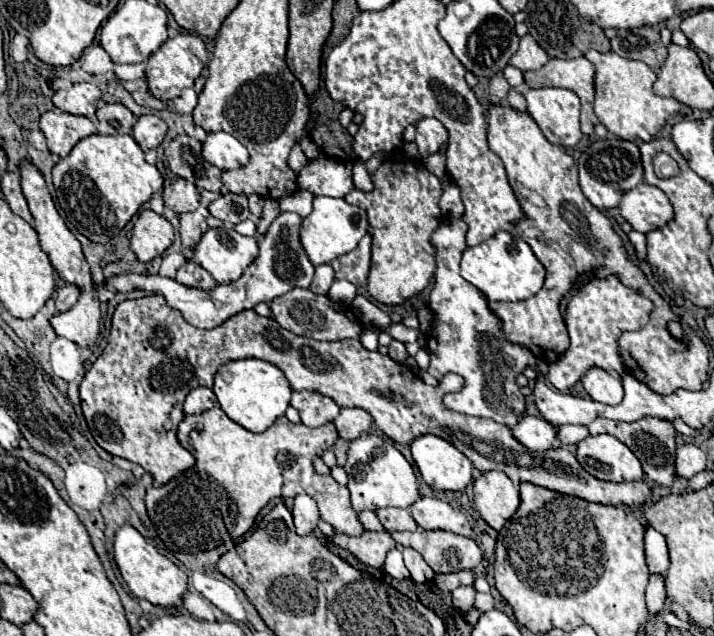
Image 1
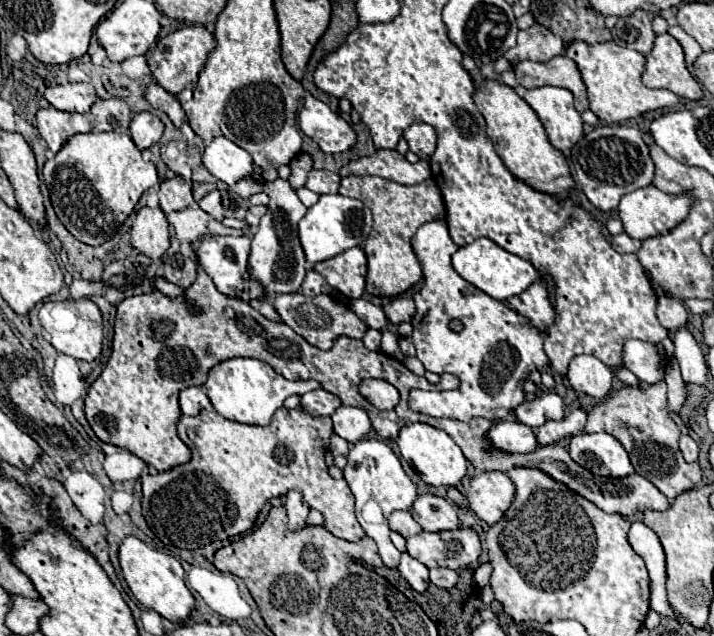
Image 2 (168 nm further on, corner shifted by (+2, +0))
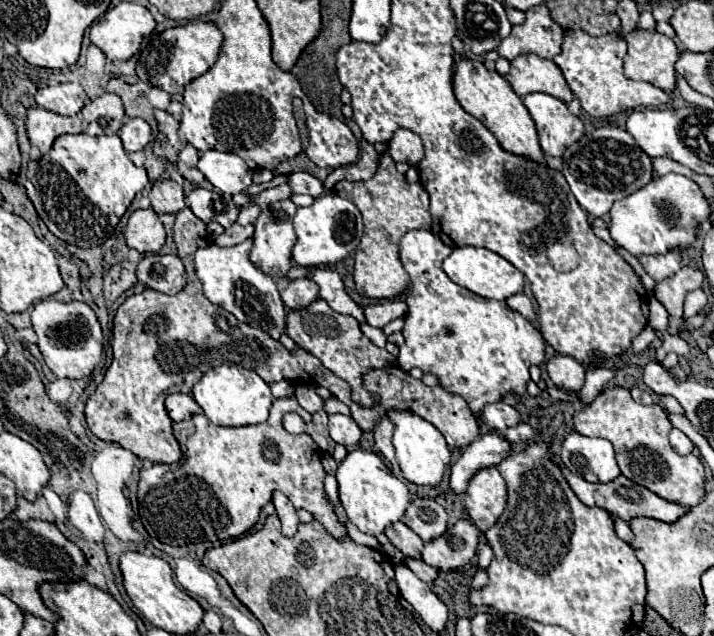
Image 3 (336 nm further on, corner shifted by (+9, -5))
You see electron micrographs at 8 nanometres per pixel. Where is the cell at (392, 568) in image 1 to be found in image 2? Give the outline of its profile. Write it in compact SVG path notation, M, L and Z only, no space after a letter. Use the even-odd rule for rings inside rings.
M361 439L349 449L343 475L355 495L355 513L357 513L361 527L379 545L379 555L383 563L389 569L397 569L401 553L389 539L391 529L387 525L387 517L395 509L409 509L413 505L413 501L417 499L415 483L407 477L407 473L401 467L399 457L391 451L391 447L377 439Z

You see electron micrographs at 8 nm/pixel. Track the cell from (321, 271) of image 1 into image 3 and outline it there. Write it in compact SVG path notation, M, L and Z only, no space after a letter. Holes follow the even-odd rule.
M298 278L292 280L280 296L288 310L302 310L308 308L318 298L318 284L314 284L308 278Z

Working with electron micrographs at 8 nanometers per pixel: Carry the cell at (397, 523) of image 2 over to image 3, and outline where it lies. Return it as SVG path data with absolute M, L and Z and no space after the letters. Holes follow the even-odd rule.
M394 522L392 526L388 526L384 530L384 534L388 536L388 540L408 558L420 558L420 552L422 552L422 538L418 534L412 534L412 530L404 524L404 522Z

